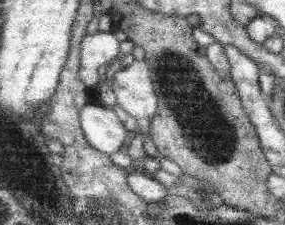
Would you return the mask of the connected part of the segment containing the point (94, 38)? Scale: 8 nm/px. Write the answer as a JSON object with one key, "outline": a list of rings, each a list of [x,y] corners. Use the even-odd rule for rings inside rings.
{"outline":[[[115,30],[88,35],[83,42],[82,64],[80,69],[83,81],[92,89],[101,83],[99,69],[113,59],[117,59],[121,53],[121,41]]]}

